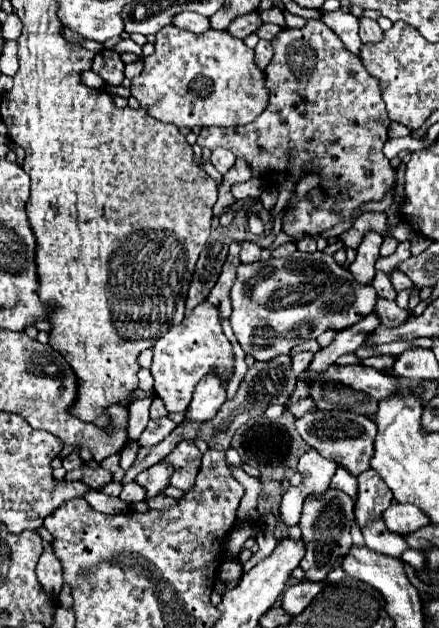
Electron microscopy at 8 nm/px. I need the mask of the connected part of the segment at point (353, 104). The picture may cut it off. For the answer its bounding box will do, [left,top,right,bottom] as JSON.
[197,19,395,241]

